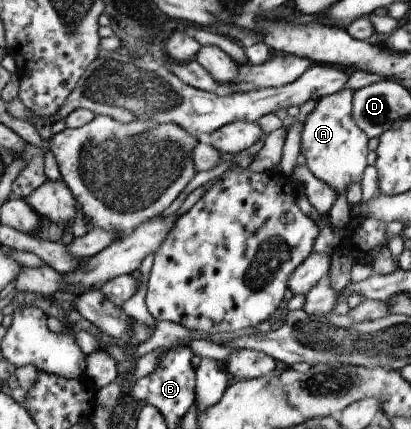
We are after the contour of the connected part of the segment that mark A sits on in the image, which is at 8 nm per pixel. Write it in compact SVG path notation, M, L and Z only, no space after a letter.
M343 88L316 99L300 128L300 152L305 157L304 166L317 180L333 189L335 198L338 194L345 194L351 184L360 182L366 167L368 138L351 118L352 94L351 89Z

